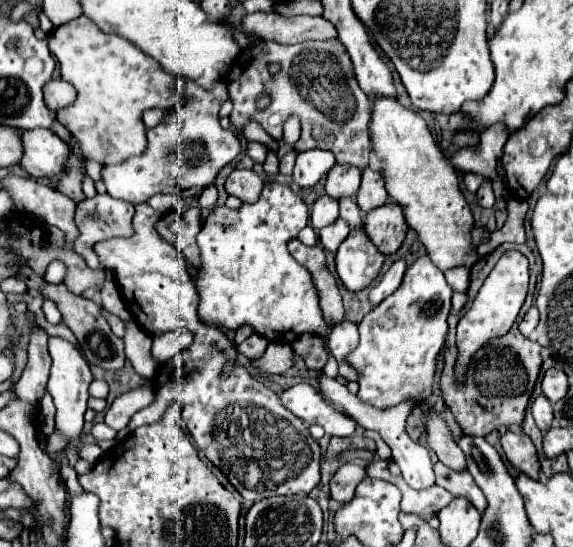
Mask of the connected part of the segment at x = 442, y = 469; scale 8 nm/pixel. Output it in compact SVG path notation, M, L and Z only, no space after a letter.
M440 462L434 465L433 470L436 477L436 485L444 487L444 489L450 491L452 495L468 497L470 503L472 503L480 513L484 513L484 509L486 509L486 505L488 505L488 503L486 503L486 497L484 497L484 493L480 491L480 487L472 481L472 475L470 475L468 471L464 471L464 473L452 473L452 469Z

